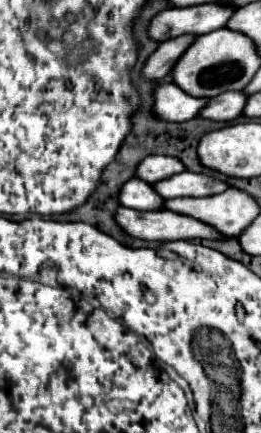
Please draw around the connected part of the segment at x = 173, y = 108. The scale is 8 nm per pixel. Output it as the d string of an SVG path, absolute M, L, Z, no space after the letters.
M163 83L155 91L153 113L159 119L181 123L189 121L191 117L197 117L207 103L209 99L195 99L187 95L181 87L175 87L175 83Z

